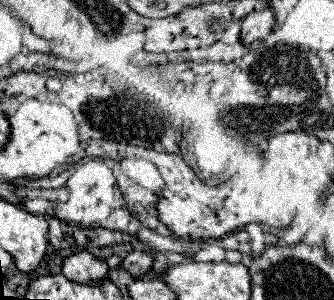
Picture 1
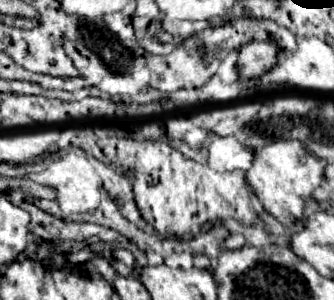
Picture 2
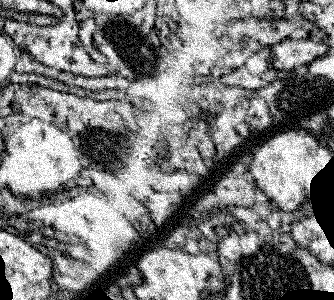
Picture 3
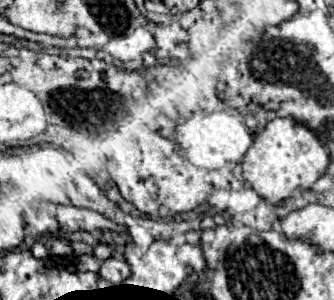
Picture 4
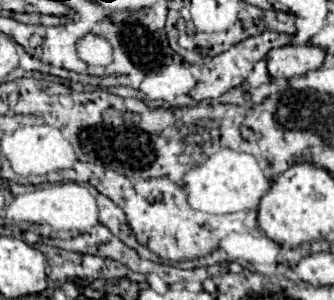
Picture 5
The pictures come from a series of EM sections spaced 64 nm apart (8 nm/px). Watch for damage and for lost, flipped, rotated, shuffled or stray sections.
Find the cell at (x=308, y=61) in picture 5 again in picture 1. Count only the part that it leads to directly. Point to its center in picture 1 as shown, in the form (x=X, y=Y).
(x=257, y=26)

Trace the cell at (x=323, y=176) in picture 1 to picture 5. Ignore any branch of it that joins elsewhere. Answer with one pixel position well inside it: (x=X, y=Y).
(x=306, y=204)

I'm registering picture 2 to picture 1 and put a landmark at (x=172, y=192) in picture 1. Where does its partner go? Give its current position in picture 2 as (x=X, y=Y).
(x=155, y=182)

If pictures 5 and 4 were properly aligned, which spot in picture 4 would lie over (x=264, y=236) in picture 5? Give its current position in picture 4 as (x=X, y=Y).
(x=244, y=186)

